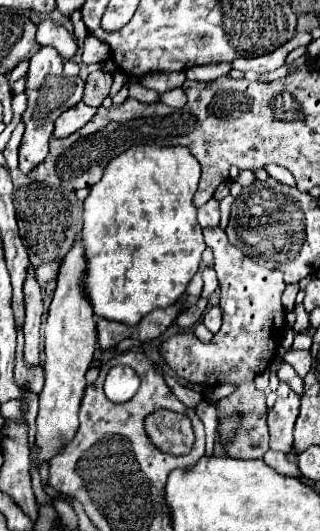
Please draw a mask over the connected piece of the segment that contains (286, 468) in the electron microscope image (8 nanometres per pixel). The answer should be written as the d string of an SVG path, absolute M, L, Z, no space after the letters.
M267 451L267 453L265 453L265 457L263 457L263 461L265 461L265 463L267 463L271 469L275 469L277 473L281 473L281 475L293 475L293 477L301 477L301 473L299 473L297 465L295 465L295 463L289 463L289 461L285 459L285 453Z

